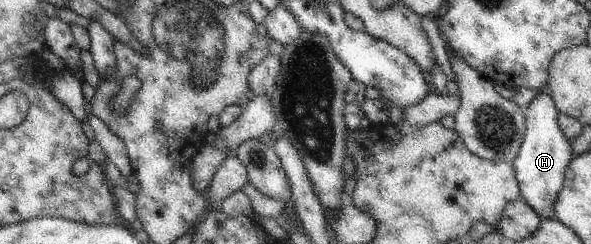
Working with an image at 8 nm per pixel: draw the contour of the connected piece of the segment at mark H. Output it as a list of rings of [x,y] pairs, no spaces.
[[[545,92],[539,94],[526,111],[526,133],[519,154],[514,160],[515,176],[521,198],[540,216],[541,220],[555,219],[555,201],[564,185],[566,168],[573,159],[571,143],[558,125],[559,111]]]

